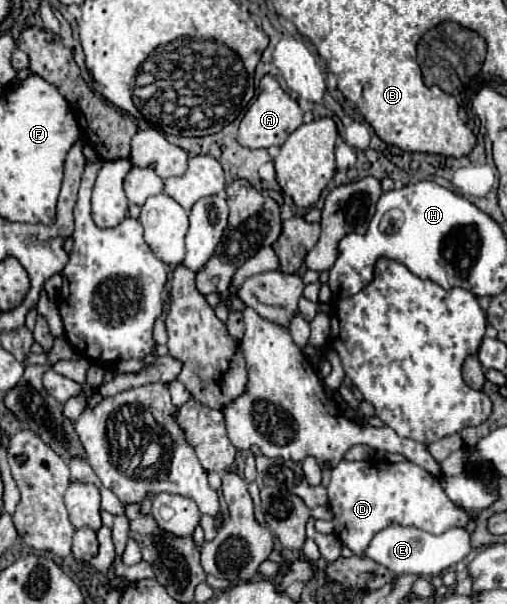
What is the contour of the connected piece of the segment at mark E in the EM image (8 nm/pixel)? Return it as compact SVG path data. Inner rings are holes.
M390 524L380 530L366 548L366 556L378 564L390 568L396 576L402 574L418 574L418 576L436 576L438 572L458 564L470 552L470 532L466 528L450 528L442 534L430 534L420 528Z

